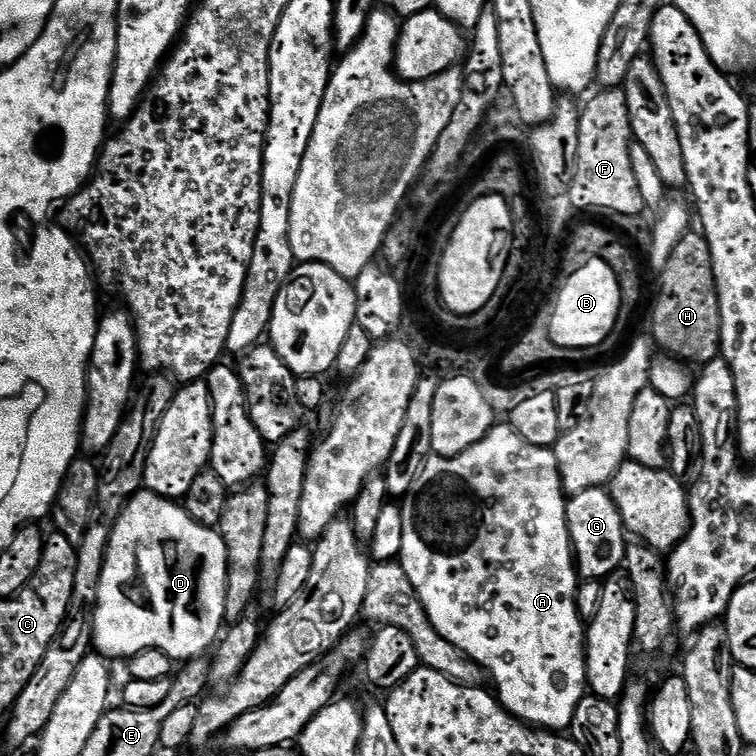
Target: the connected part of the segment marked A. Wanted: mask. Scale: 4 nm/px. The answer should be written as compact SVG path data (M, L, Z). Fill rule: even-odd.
M494 426L482 442L470 446L470 450L457 456L433 455L426 462L422 474L418 474L407 496L403 497L400 508L402 550L398 562L406 570L406 578L410 578L410 582L416 587L416 596L422 602L434 630L438 630L438 634L442 634L442 638L446 638L450 646L458 646L458 650L469 656L487 675L488 672L492 675L492 680L496 683L495 695L511 716L541 730L571 729L574 710L586 695L588 683L588 672L584 668L586 624L580 619L576 609L576 592L580 589L582 580L576 567L576 553L572 551L572 539L566 522L567 509L568 500L562 486L555 451L526 442L526 438L522 438L510 426Z

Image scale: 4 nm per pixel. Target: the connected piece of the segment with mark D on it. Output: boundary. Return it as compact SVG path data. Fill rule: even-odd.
M147 490L137 492L112 525L106 562L102 566L102 582L91 613L95 651L105 658L131 658L142 650L162 650L173 662L203 657L204 651L217 643L226 624L227 577L226 542L222 542L216 528L194 522L183 503Z

